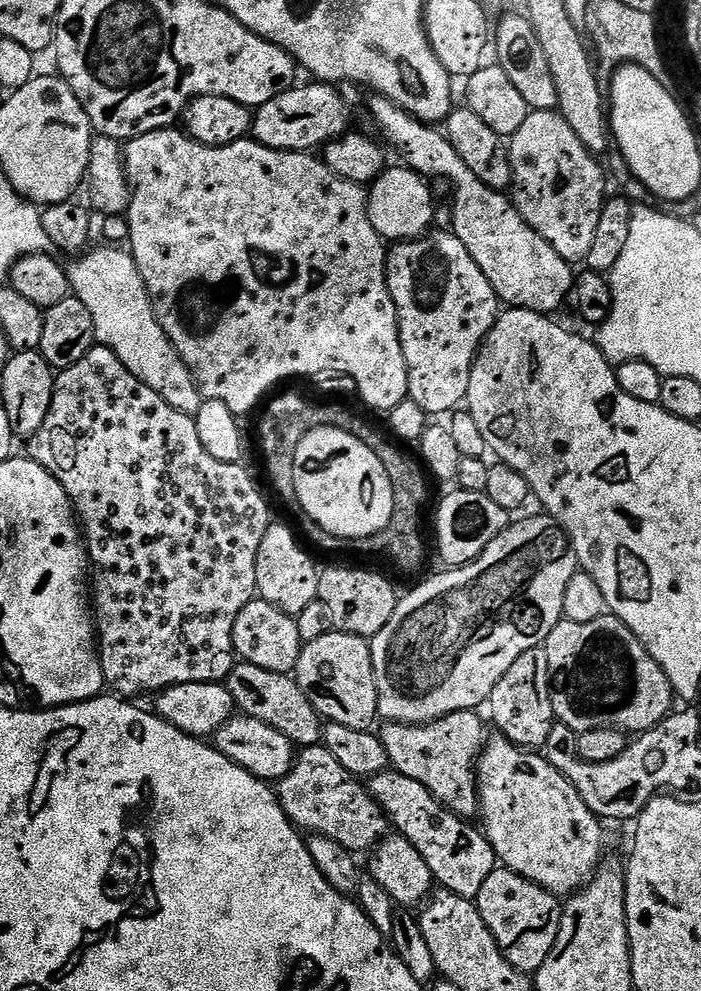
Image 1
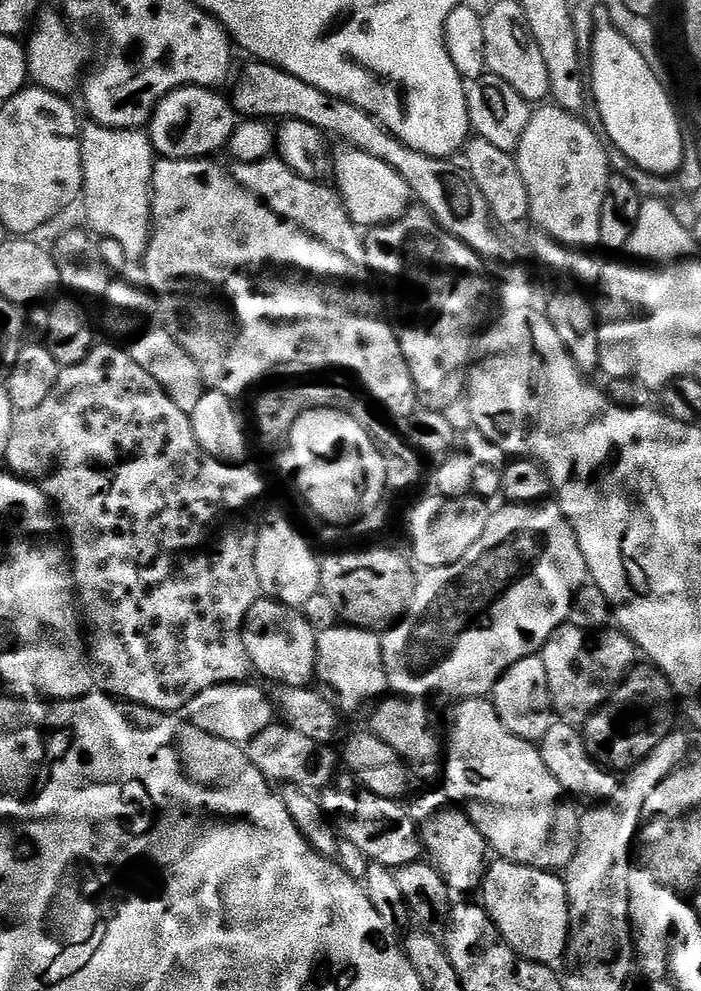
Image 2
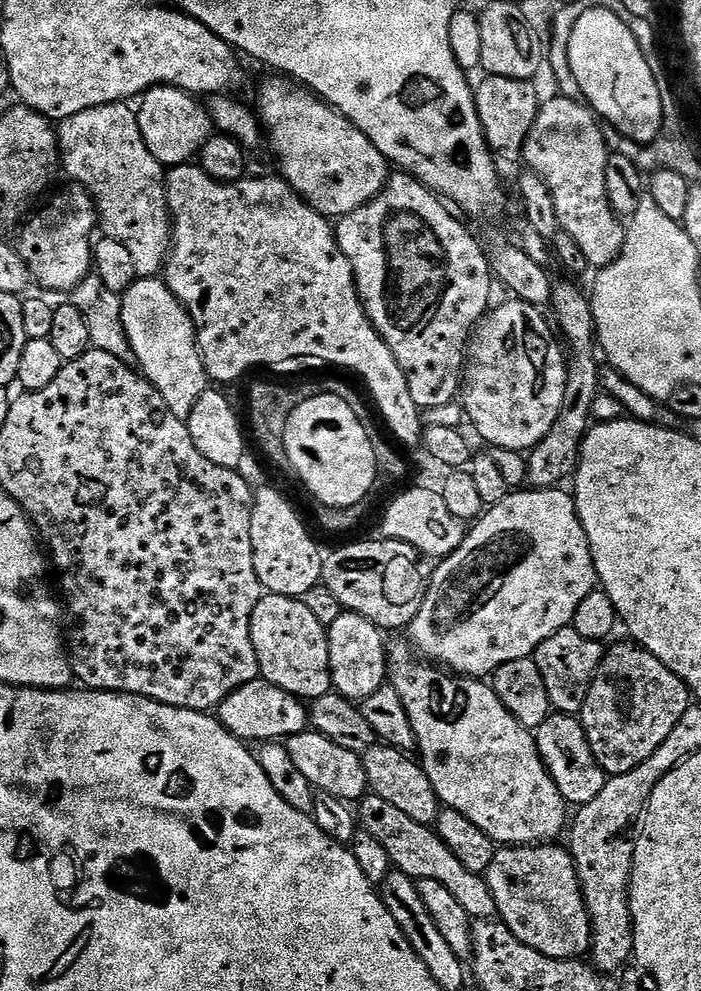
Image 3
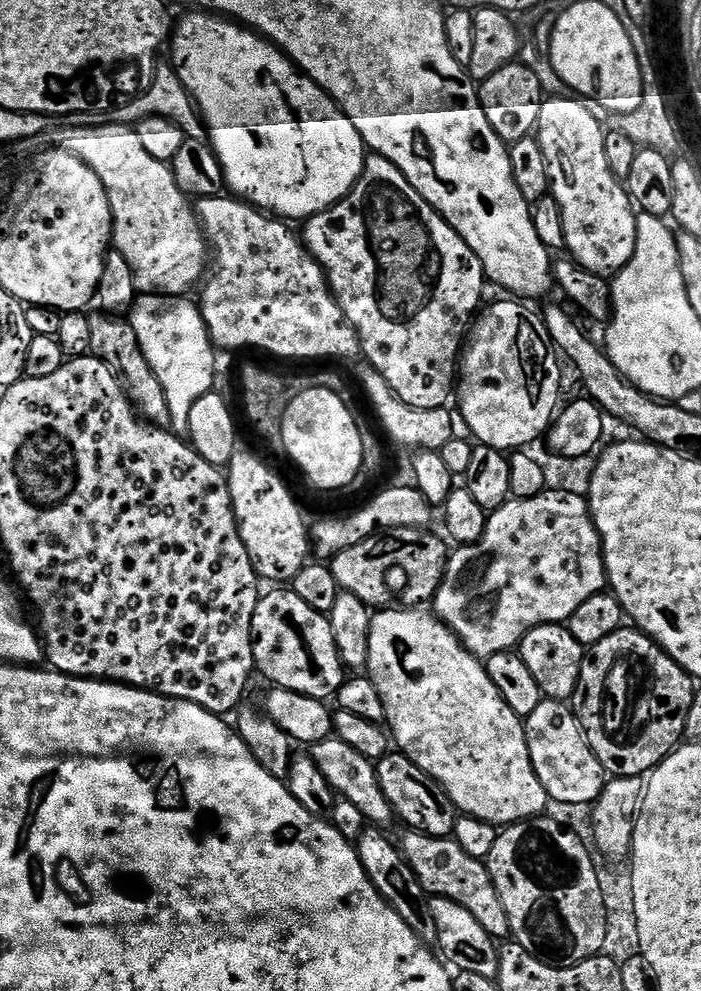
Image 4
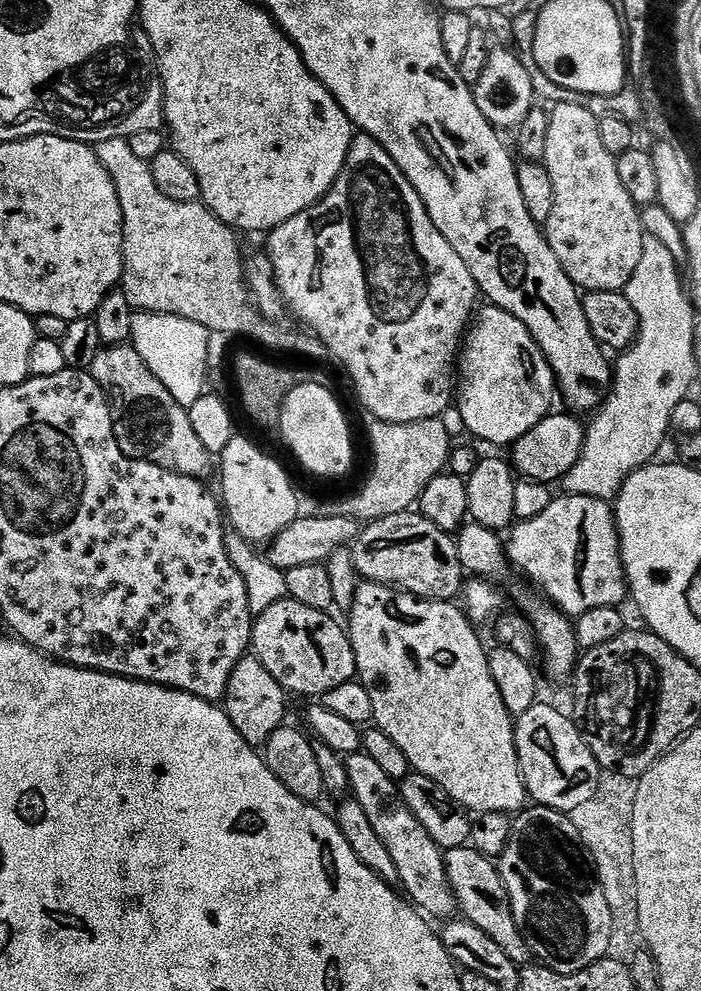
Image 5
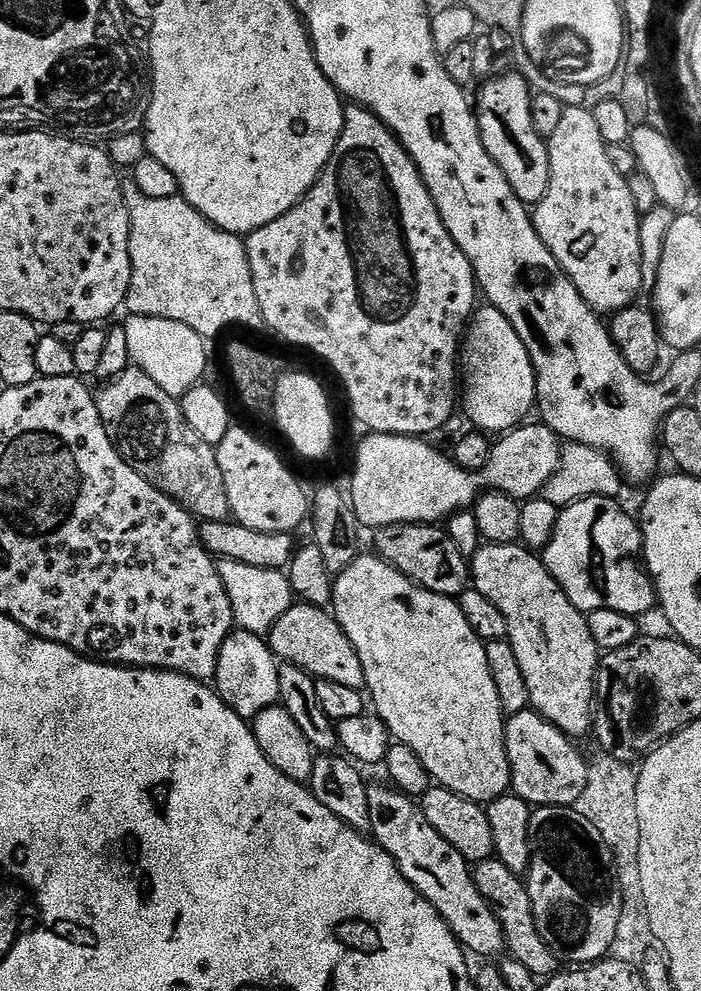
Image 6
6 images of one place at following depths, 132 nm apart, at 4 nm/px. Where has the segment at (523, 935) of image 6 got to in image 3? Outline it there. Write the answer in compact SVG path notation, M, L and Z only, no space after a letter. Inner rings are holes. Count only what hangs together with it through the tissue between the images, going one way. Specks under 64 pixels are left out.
M367 795L358 804L358 824L363 831L374 834L378 842L382 842L382 850L390 854L393 865L399 871L411 876L413 880L433 879L446 886L454 899L466 910L466 914L473 921L495 920L498 913L494 894L490 894L490 886L487 879L479 872L466 870L458 858L442 842L442 838L429 825L414 822L414 818L399 812L386 798L378 798L374 795ZM360 808L360 812L359 812Z

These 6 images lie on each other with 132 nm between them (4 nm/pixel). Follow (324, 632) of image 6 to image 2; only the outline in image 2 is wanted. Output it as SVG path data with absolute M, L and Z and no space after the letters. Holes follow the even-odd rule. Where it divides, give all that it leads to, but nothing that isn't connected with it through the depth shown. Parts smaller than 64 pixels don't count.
M261 598L250 606L244 623L244 641L246 642L246 654L250 654L250 662L258 677L265 676L273 680L273 685L285 688L307 688L316 678L316 637L318 633L310 622L306 622L303 611L291 608L285 604L279 604L276 600Z

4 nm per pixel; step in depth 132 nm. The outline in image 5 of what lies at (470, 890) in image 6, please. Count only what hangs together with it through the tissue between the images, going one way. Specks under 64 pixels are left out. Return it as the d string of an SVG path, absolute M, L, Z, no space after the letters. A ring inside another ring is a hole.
M361 750L349 755L346 763L351 799L356 800L362 810L366 810L370 826L374 826L378 838L382 838L382 846L386 846L395 868L398 869L399 887L425 917L433 921L451 921L457 915L458 905L446 874L445 849L439 848L434 838L426 832L426 826L422 826L422 822L418 822L418 818L410 814L403 798L400 797L397 781L392 780L390 774L385 774L379 768L378 762L374 762L374 758L370 758Z

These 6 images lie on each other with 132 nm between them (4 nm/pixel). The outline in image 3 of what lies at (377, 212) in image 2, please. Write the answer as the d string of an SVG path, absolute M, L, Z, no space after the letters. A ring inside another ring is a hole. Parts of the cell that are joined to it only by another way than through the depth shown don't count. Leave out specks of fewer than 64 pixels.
M288 78L268 80L256 96L255 111L260 117L261 125L272 136L272 152L276 155L279 175L291 188L307 202L315 212L321 212L329 218L339 218L358 210L370 202L384 189L390 175L389 161L384 155L335 108L329 106L309 89Z

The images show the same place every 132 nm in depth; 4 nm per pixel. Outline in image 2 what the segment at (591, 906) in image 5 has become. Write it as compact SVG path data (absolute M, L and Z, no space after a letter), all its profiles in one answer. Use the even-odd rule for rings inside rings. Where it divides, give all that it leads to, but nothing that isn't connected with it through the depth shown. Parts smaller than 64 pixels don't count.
M493 859L482 885L482 906L500 932L500 937L519 954L521 960L533 960L535 964L556 966L565 959L570 934L570 906L563 875L546 868L515 864L512 860Z

